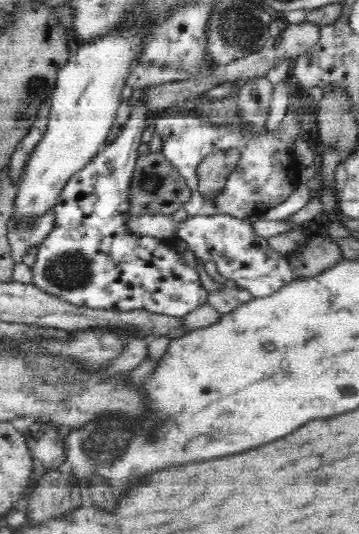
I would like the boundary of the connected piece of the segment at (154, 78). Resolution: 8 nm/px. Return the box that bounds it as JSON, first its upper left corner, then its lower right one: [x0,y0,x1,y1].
[126,63,188,91]

